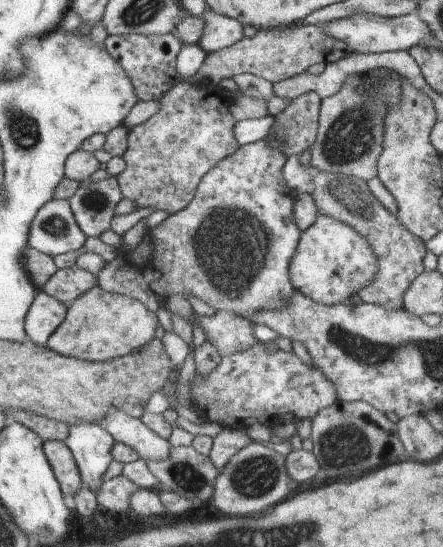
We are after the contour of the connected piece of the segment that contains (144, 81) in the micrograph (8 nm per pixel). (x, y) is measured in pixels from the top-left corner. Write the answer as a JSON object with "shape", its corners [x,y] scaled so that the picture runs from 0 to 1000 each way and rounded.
{"shape":[[[309,60],[246,64],[235,80],[251,102],[284,124],[316,183],[363,181],[397,154],[413,150],[413,143],[400,132],[400,102],[415,84],[393,60],[336,66]]]}

